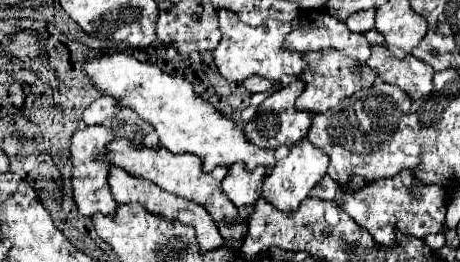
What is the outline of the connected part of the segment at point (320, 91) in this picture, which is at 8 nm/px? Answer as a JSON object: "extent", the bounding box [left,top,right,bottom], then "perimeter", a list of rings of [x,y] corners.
{"extent":[296,53,376,113],"perimeter":[[[320,53],[320,61],[316,65],[312,63],[310,69],[298,75],[298,79],[304,81],[304,91],[296,99],[296,109],[310,111],[310,113],[324,113],[334,105],[338,105],[342,99],[350,97],[352,93],[370,87],[376,79],[376,71],[372,71],[370,67],[364,67],[364,71],[360,71],[354,65],[358,63],[352,59],[346,59],[342,53]]]}

